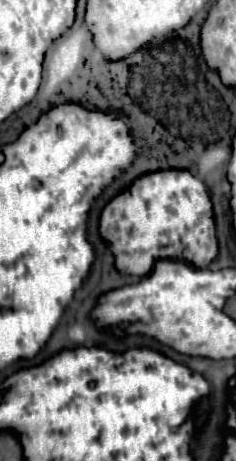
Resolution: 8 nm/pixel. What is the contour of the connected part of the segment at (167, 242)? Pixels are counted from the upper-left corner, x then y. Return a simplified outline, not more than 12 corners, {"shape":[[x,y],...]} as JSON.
{"shape":[[155,171],[103,209],[117,271],[159,259],[209,267],[219,253],[209,191]]}

